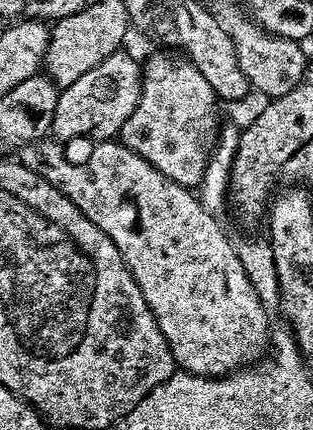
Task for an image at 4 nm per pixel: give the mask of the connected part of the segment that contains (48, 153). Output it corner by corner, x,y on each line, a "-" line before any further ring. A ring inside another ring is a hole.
50,137
37,139
17,148
16,159
17,162
23,163
28,169
32,169
32,173
44,177
53,187
60,189
64,193
64,197
68,197
68,201
72,201
72,205
76,205
76,209
80,209
80,213
84,213
84,217
88,217
88,221
92,221
92,225
96,225
96,229
100,229
100,233
108,233
108,237
112,237
112,245
116,245
116,249
120,249
120,257
124,257
136,285
140,285
140,293
144,293
144,301
148,301
148,309
152,309
152,313
156,317
156,323
160,325
160,333
164,333
164,337
172,349
175,364
190,375
221,377
261,360
267,354
272,343
270,315
266,312
269,310
267,304
263,303
262,298
256,293
252,281
248,281
248,273
244,273
244,265
238,256
238,247
235,244
230,244
225,229
214,220
217,219
215,212
209,210
191,188
181,187
176,181
164,177
164,173
160,173
152,164
144,161
144,157
140,157
120,141
95,142
91,146
94,148
91,149
90,156
83,163
69,163
66,160
65,153
62,152
62,147
61,142

